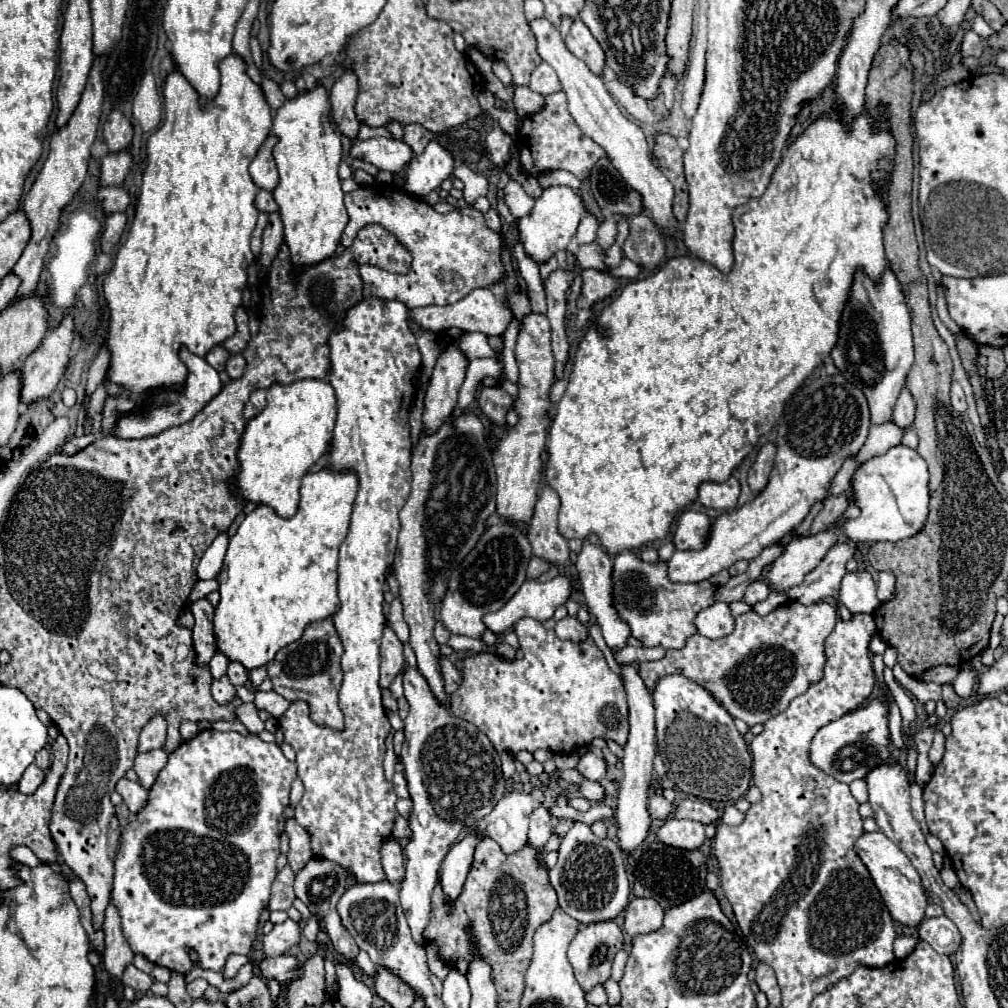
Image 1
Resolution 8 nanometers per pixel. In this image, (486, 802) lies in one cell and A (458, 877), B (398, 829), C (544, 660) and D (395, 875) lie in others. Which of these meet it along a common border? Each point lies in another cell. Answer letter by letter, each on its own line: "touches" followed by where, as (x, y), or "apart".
A: touches (447, 853)
B: touches (409, 829)
C: touches (475, 726)
D: touches (403, 864)

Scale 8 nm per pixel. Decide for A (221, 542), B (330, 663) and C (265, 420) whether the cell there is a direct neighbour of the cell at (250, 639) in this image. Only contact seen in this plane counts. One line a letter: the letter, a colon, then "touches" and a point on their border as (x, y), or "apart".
A: touches (224, 558)
B: touches (297, 639)
C: touches (297, 505)

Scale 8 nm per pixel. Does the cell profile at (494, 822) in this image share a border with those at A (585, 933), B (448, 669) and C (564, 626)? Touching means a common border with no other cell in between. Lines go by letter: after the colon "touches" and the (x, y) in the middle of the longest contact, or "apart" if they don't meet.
A: apart
B: apart
C: apart

